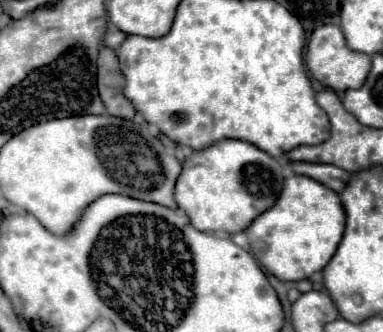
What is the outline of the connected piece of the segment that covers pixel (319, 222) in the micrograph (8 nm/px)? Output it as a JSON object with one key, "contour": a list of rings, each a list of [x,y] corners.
{"contour":[[[308,176],[286,178],[278,202],[246,228],[256,260],[282,282],[298,282],[324,270],[328,258],[336,252],[342,234],[344,206],[340,196]]]}

